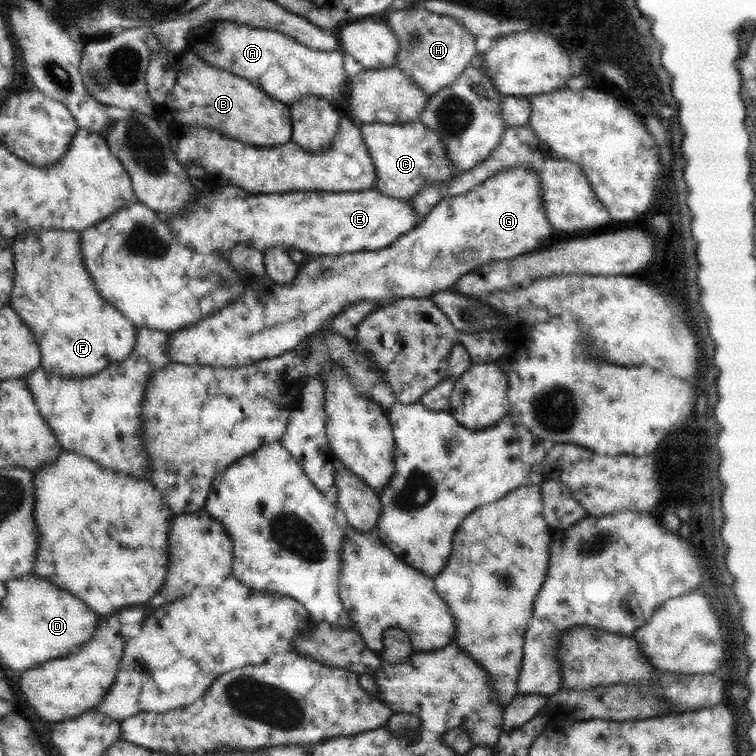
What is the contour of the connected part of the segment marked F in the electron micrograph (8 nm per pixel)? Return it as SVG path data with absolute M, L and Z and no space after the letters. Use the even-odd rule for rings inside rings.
M54 228L27 230L16 235L12 252L16 274L10 308L32 331L40 347L41 367L48 375L82 380L130 356L136 344L137 328L116 308L104 302L94 288L82 264L78 232Z

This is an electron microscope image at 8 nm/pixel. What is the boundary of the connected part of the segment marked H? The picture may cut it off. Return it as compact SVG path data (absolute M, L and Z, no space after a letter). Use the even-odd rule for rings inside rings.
M406 8L392 14L388 12L382 22L393 30L399 44L394 65L403 70L402 74L408 74L408 78L429 96L456 82L464 69L481 56L474 35L455 18L422 8Z

